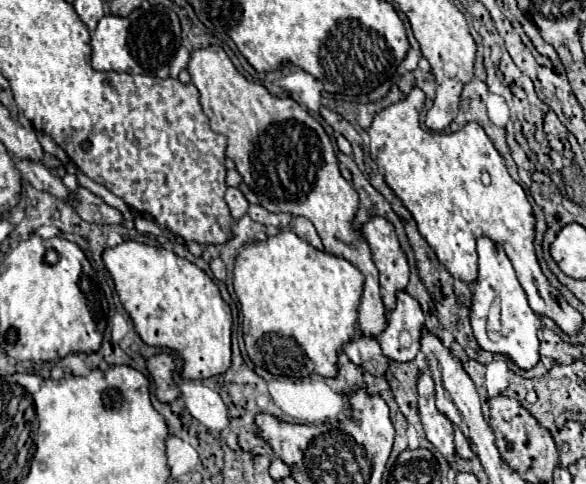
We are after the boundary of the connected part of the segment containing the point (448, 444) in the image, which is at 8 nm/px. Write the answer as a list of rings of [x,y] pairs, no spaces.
[[[424,371],[418,379],[418,409],[424,425],[426,439],[446,457],[452,461],[454,457],[454,423],[440,411],[436,411],[436,391],[432,383],[430,371]]]

